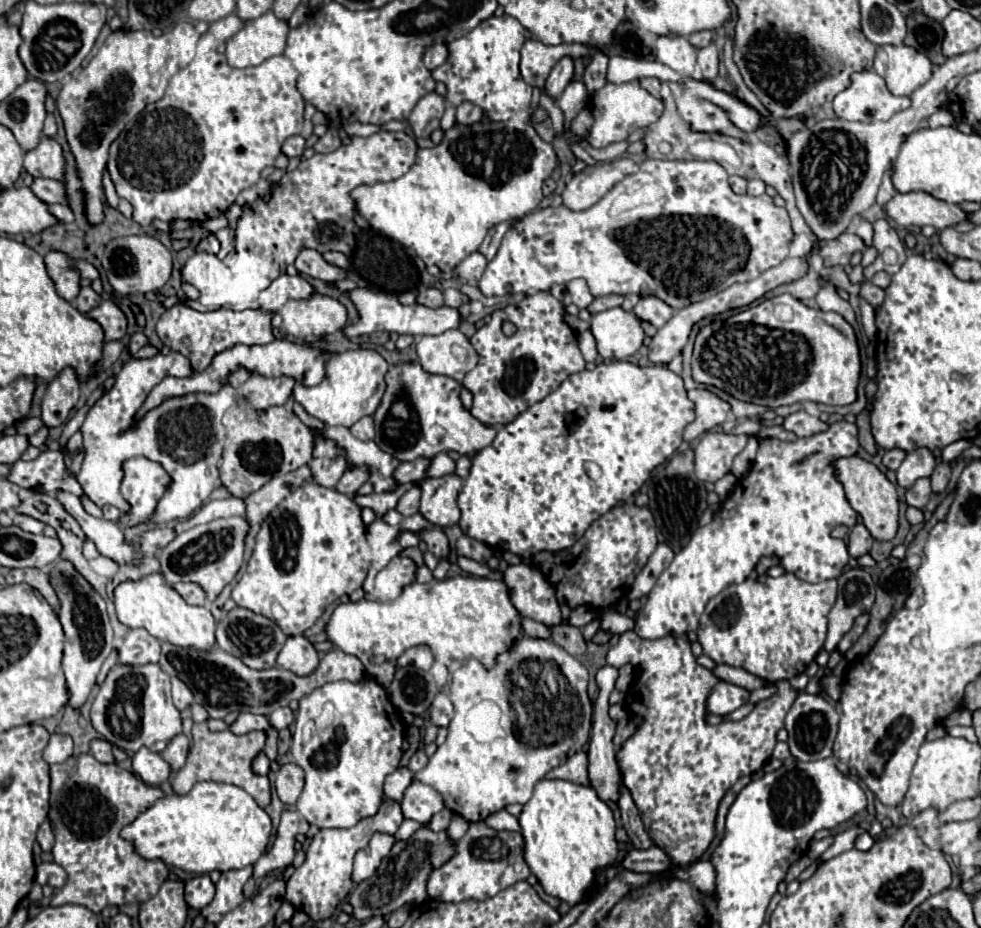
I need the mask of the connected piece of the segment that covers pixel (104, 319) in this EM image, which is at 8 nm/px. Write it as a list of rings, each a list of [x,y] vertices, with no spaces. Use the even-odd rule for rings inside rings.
[[[102,301],[98,307],[88,311],[88,317],[102,325],[106,341],[122,339],[126,335],[126,317],[112,301]]]

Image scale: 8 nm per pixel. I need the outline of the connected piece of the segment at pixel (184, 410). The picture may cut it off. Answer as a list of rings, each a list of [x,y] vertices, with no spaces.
[[[172,351],[168,355],[154,355],[150,359],[132,359],[126,363],[116,377],[112,389],[104,393],[94,407],[88,411],[86,421],[82,425],[84,445],[86,451],[84,463],[76,479],[80,481],[84,493],[98,505],[116,505],[120,511],[126,511],[128,505],[120,497],[120,481],[122,461],[144,455],[152,461],[158,461],[168,475],[172,477],[170,487],[166,489],[164,497],[158,503],[154,523],[166,523],[172,519],[186,519],[200,507],[212,493],[214,481],[218,477],[218,459],[222,455],[224,445],[224,427],[222,415],[236,407],[236,389],[232,385],[224,385],[218,393],[196,393],[186,397],[176,397],[164,401],[160,407],[152,409],[140,423],[136,423],[134,415],[144,403],[146,395],[154,385],[158,385],[166,375],[172,377],[188,377],[192,375],[190,361]]]

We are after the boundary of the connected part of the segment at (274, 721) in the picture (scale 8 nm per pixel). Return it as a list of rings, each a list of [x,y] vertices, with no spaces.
[[[280,707],[280,709],[276,709],[268,719],[270,719],[270,725],[280,731],[280,729],[286,729],[286,727],[292,725],[294,715],[292,715],[290,707]]]

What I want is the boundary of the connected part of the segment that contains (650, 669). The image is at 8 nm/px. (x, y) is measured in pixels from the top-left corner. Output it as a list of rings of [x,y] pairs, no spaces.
[[[626,631],[610,647],[606,661],[612,667],[622,667],[626,663],[634,665],[640,675],[638,681],[626,693],[626,707],[642,719],[636,733],[624,741],[624,747],[616,753],[616,761],[622,773],[624,787],[630,791],[642,821],[648,825],[652,841],[662,847],[674,863],[692,863],[708,849],[714,837],[714,819],[716,809],[724,793],[744,775],[752,775],[766,759],[772,755],[776,745],[776,733],[784,727],[784,717],[796,699],[796,691],[788,681],[778,683],[774,697],[760,701],[756,709],[742,721],[721,722],[718,725],[706,723],[706,699],[712,693],[712,687],[720,681],[710,669],[696,663],[690,643],[680,637],[662,637],[656,641],[640,639],[634,631]]]

